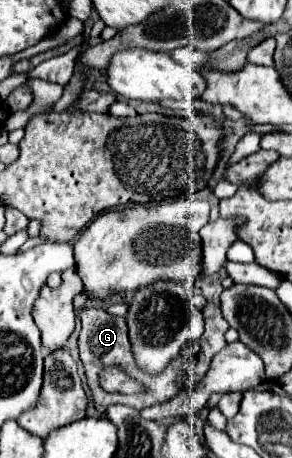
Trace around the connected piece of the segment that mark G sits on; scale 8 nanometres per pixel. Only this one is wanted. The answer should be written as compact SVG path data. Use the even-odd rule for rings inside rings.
M82 308L80 310L80 322L82 322L82 330L80 330L80 336L78 336L78 348L80 348L80 360L84 364L84 370L86 370L86 378L88 378L88 386L92 390L92 398L94 398L94 406L96 410L104 412L110 404L126 404L126 406L132 406L136 410L140 408L146 408L146 406L152 406L164 398L170 398L170 396L160 396L162 392L170 392L170 384L168 388L162 386L162 378L156 374L156 376L150 376L146 374L144 370L138 368L138 364L134 362L134 356L132 356L132 346L130 346L130 338L128 338L128 326L126 326L126 318L122 316L110 316L106 310L102 308ZM114 362L120 362L122 368L126 372L130 372L136 380L140 380L148 392L144 394L132 394L132 396L124 396L124 394L108 394L100 382L98 382L98 372L108 366L108 364L114 364Z

